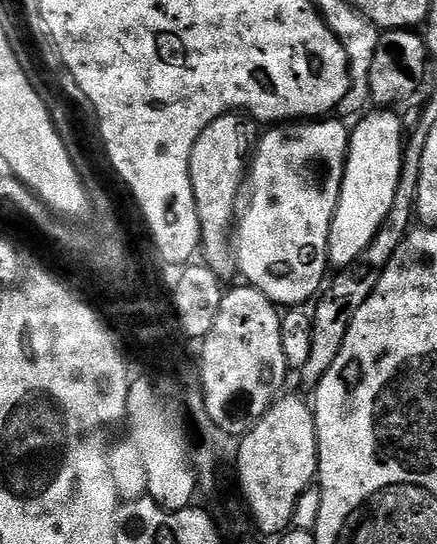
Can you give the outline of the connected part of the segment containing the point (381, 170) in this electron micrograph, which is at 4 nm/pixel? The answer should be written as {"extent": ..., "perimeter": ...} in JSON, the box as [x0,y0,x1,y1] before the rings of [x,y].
{"extent":[328,109,404,268],"perimeter":[[[374,109],[359,121],[348,135],[346,167],[336,191],[338,204],[330,223],[328,259],[339,268],[349,267],[363,255],[386,223],[388,213],[396,201],[402,176],[404,139],[400,137],[400,123],[393,110]]]}

